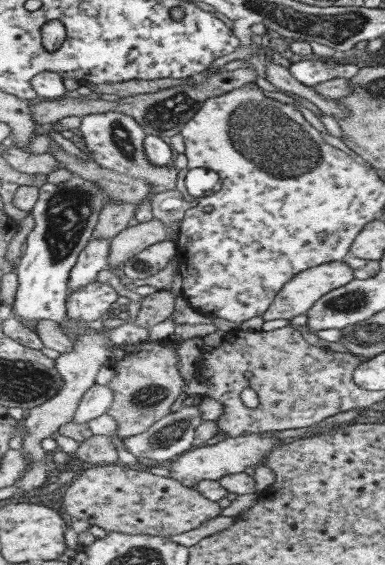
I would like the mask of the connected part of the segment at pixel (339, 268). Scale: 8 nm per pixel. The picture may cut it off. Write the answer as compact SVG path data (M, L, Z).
M333 261L325 263L324 265L311 266L306 268L305 272L297 274L297 277L291 278L287 284L283 285L283 288L279 290L279 294L269 310L261 316L263 321L269 322L269 320L291 320L295 316L301 316L301 314L309 314L310 308L317 300L322 296L325 296L328 292L340 288L341 286L350 284L355 277L355 270L349 266L346 261Z

